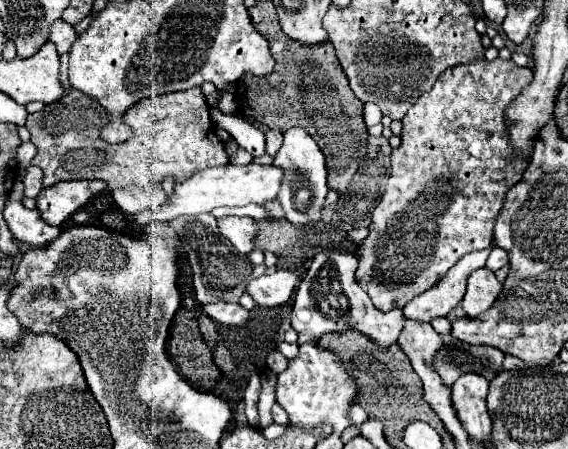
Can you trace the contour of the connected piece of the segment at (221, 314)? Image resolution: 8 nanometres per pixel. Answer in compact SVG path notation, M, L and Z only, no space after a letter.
M217 301L217 303L209 303L205 305L205 313L227 327L243 327L249 323L249 311L245 307L241 307L239 303L227 303L227 301Z

